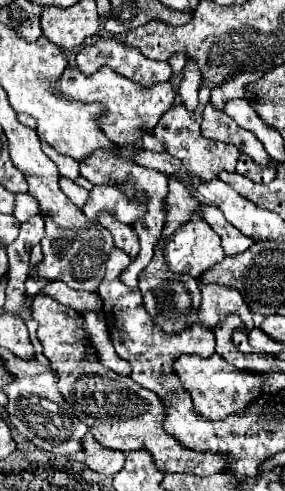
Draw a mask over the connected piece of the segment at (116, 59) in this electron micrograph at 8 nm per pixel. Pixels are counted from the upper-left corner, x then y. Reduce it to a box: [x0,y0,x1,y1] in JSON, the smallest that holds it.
[76,38,172,88]

